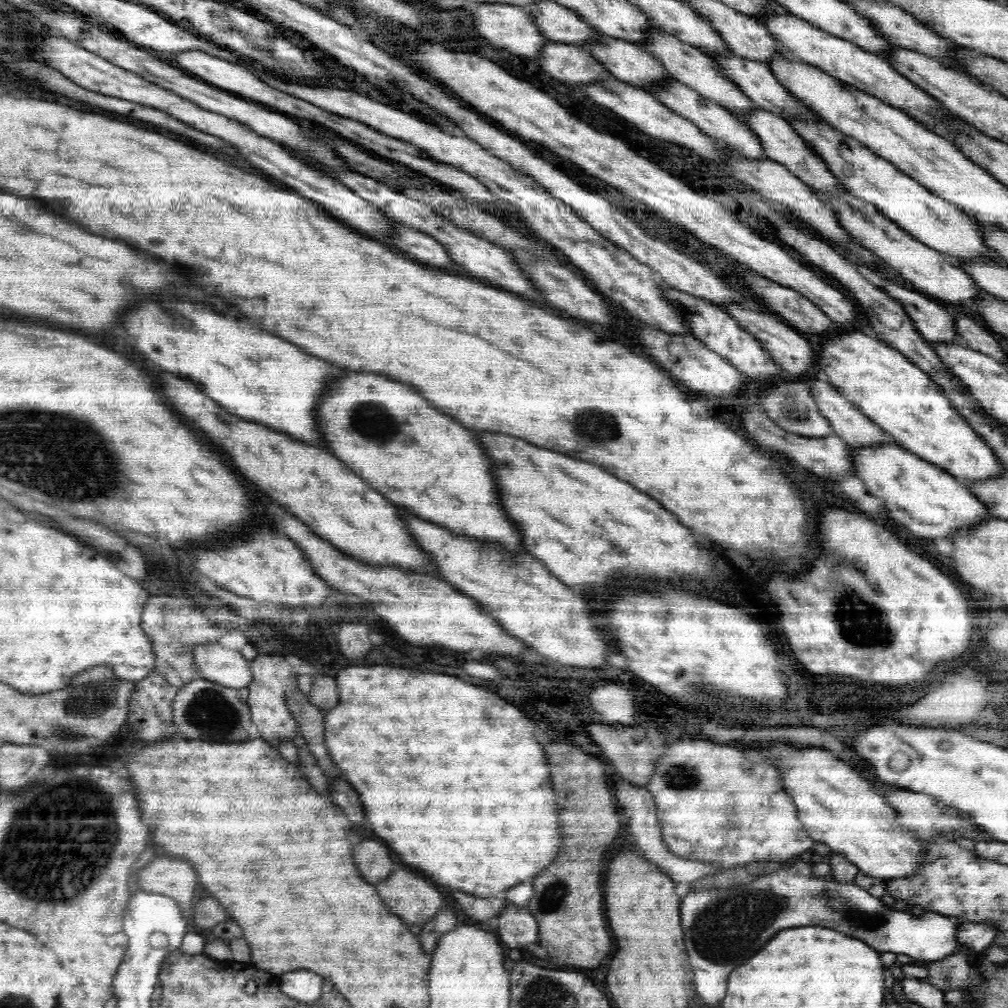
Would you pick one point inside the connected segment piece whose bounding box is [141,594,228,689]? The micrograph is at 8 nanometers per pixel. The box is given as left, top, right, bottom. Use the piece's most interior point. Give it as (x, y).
(174, 624)

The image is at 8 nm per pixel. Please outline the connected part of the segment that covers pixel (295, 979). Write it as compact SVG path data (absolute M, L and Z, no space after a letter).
M292 970L279 977L281 991L291 998L306 1005L317 1003L322 994L322 978L308 970Z

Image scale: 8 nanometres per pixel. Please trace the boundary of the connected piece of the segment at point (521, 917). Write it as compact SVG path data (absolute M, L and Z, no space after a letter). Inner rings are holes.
M508 903L498 916L497 931L501 936L501 942L509 950L523 950L528 946L538 945L538 923L536 917L528 910L528 906L519 907L514 903Z

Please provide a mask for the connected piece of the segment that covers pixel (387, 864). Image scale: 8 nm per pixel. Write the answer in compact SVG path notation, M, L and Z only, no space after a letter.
M363 840L354 846L353 852L360 875L372 885L386 880L394 871L390 851L376 840Z

